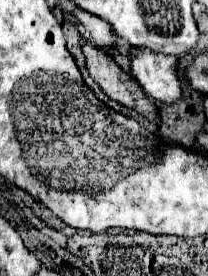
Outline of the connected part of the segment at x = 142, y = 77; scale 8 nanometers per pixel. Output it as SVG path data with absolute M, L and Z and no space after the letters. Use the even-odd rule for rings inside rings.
M131 48L129 70L151 100L173 104L181 98L181 80L175 56L165 56L147 48Z

